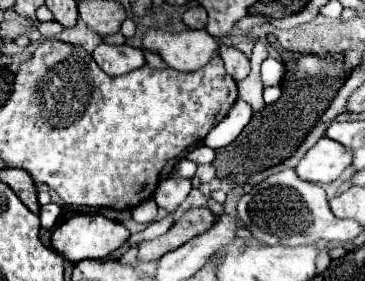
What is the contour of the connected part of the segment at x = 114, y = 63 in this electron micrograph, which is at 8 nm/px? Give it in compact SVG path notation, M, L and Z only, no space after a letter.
M99 45L93 51L95 63L111 77L125 75L129 71L139 69L145 65L145 57L141 49L135 49L131 45Z

